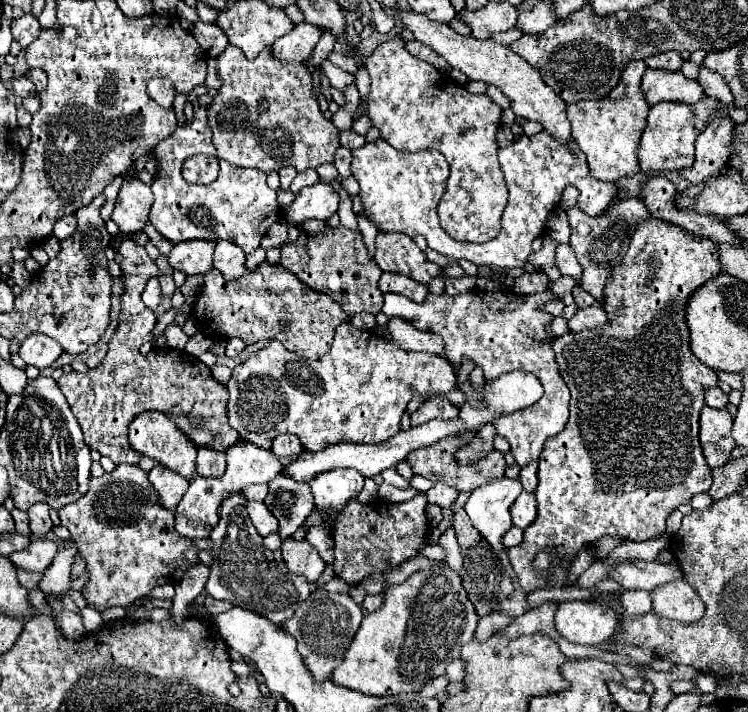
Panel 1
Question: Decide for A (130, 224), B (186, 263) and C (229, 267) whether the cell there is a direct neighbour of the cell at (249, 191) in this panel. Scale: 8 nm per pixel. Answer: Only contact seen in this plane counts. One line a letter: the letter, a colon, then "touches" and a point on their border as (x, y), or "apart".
A: touches (152, 204)
B: touches (195, 239)
C: touches (233, 244)

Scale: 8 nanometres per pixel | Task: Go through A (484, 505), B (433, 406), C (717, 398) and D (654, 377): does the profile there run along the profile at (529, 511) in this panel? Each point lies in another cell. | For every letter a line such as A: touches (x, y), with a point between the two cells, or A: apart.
A: touches (510, 508)
B: apart
C: apart
D: touches (536, 511)

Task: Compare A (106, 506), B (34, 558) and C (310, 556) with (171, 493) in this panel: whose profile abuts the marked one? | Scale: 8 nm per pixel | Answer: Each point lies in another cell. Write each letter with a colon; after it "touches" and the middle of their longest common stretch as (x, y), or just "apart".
A: touches (157, 494)
B: apart
C: apart

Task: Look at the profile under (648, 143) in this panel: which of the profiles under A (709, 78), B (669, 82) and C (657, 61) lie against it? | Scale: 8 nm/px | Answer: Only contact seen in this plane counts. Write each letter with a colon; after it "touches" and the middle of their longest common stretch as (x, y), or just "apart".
A: touches (716, 99)
B: touches (677, 102)
C: apart

